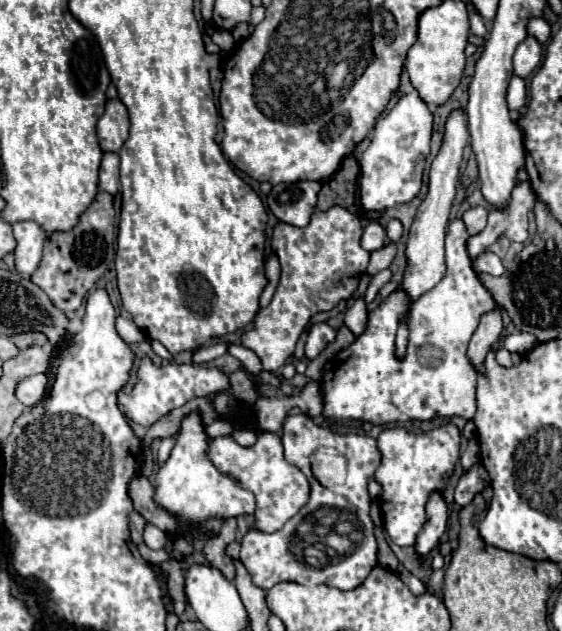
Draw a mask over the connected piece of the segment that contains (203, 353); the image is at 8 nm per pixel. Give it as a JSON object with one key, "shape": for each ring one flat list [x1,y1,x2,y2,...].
{"shape":[[214,342,206,348,198,348,196,352,192,352,192,362,194,364,204,364,204,362,210,362,218,356,226,354,226,342]]}

